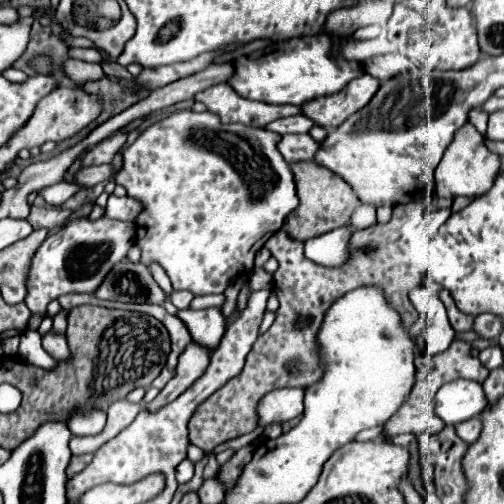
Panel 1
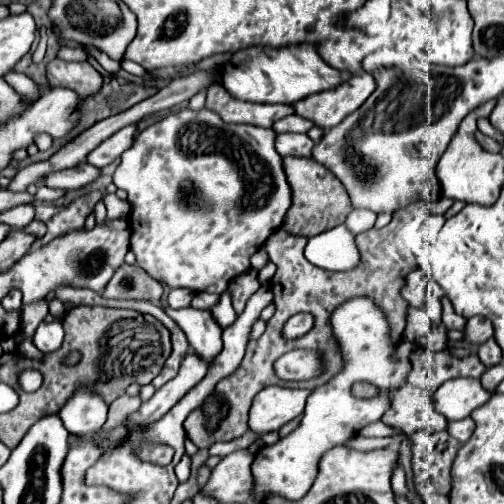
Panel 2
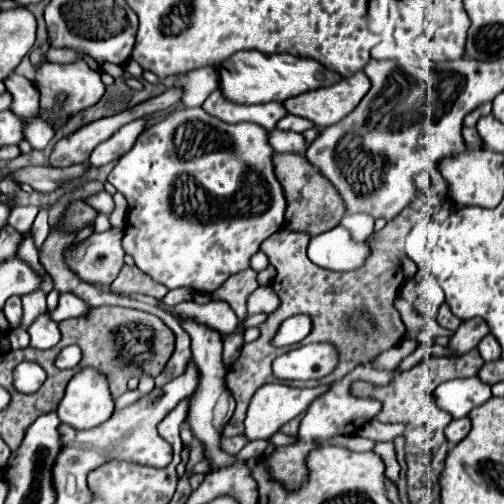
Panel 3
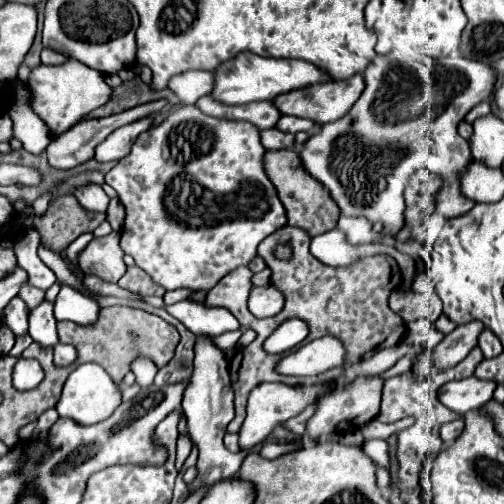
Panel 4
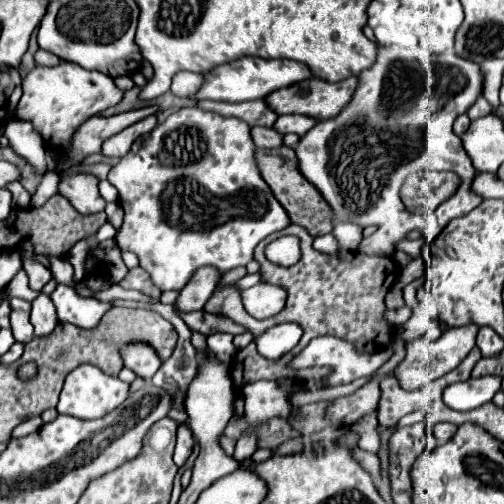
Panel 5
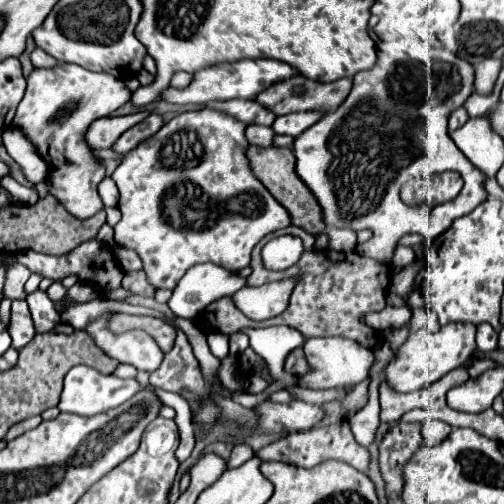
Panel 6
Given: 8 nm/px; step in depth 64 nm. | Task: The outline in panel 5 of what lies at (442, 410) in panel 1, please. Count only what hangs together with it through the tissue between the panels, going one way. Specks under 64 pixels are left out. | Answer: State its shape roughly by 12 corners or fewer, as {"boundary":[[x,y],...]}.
{"boundary":[[502,376],[470,378],[444,390],[452,410],[476,410],[500,390]]}

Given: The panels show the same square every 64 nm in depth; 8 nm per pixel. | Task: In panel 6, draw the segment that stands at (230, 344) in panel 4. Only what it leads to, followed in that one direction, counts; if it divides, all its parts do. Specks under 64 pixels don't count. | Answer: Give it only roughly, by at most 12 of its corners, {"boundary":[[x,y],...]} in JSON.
{"boundary":[[208,332],[212,354],[222,360],[228,356],[228,336]]}

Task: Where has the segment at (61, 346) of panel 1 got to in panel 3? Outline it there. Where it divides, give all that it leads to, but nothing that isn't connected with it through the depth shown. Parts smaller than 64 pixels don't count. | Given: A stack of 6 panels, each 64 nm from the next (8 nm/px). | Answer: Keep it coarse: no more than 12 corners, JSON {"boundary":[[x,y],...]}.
{"boundary":[[40,314],[28,334],[32,346],[54,348],[60,342],[58,323]]}

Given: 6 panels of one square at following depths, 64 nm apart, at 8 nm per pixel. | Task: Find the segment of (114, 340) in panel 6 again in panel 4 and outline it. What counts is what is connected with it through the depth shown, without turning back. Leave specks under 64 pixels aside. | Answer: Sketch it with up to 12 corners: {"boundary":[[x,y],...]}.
{"boundary":[[150,358],[132,362],[136,382],[144,388],[154,382],[158,368]]}

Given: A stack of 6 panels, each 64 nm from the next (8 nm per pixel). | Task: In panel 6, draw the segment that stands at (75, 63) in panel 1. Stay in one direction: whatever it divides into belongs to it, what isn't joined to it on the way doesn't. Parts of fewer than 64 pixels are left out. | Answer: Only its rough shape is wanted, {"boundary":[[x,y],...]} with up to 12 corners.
{"boundary":[[76,64],[36,68],[12,126],[72,216],[104,204],[88,126],[130,100]]}

